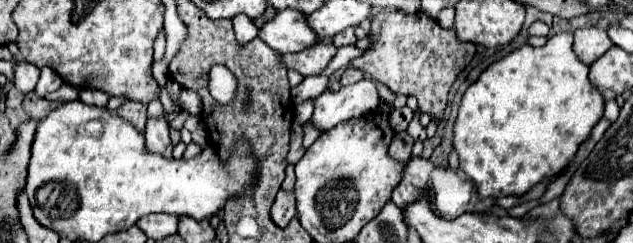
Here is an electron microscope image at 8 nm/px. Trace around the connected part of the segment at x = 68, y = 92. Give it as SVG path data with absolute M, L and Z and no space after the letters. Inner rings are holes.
M64 83L55 92L46 94L46 100L58 102L77 100L79 98L80 90L79 87Z

